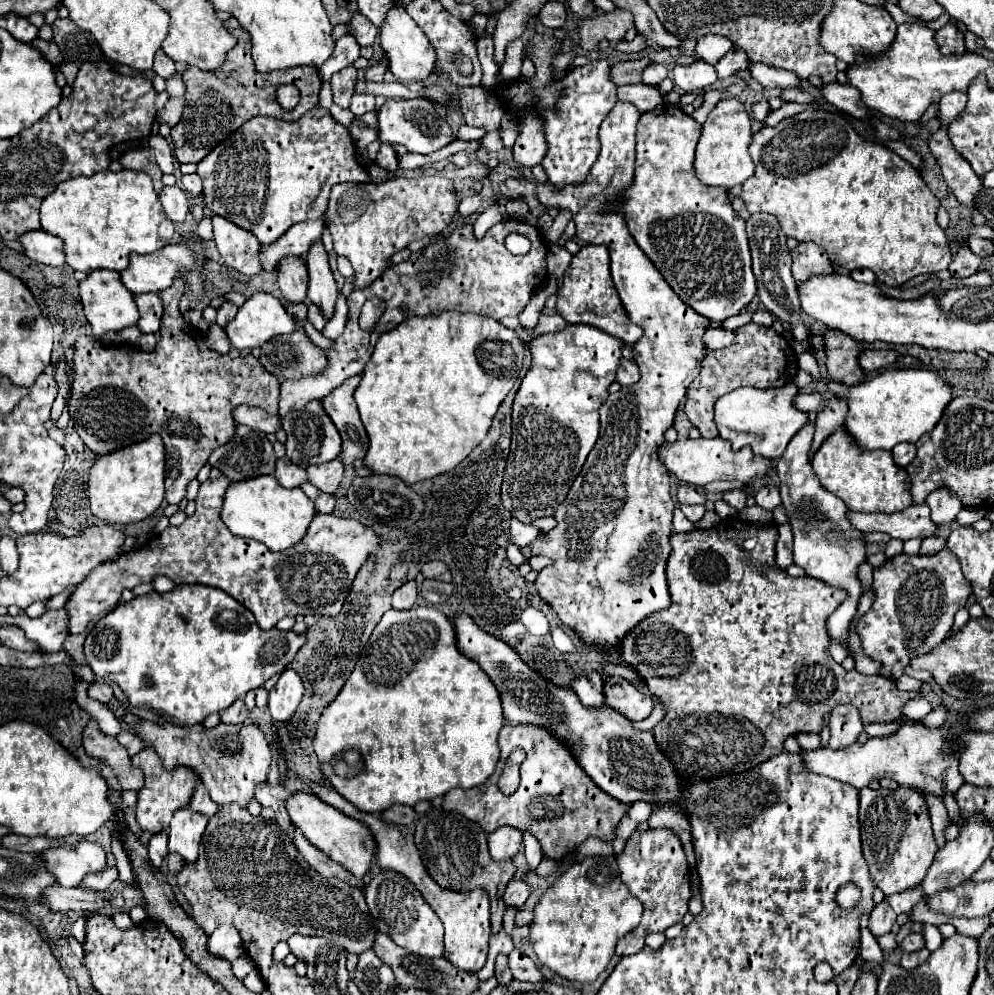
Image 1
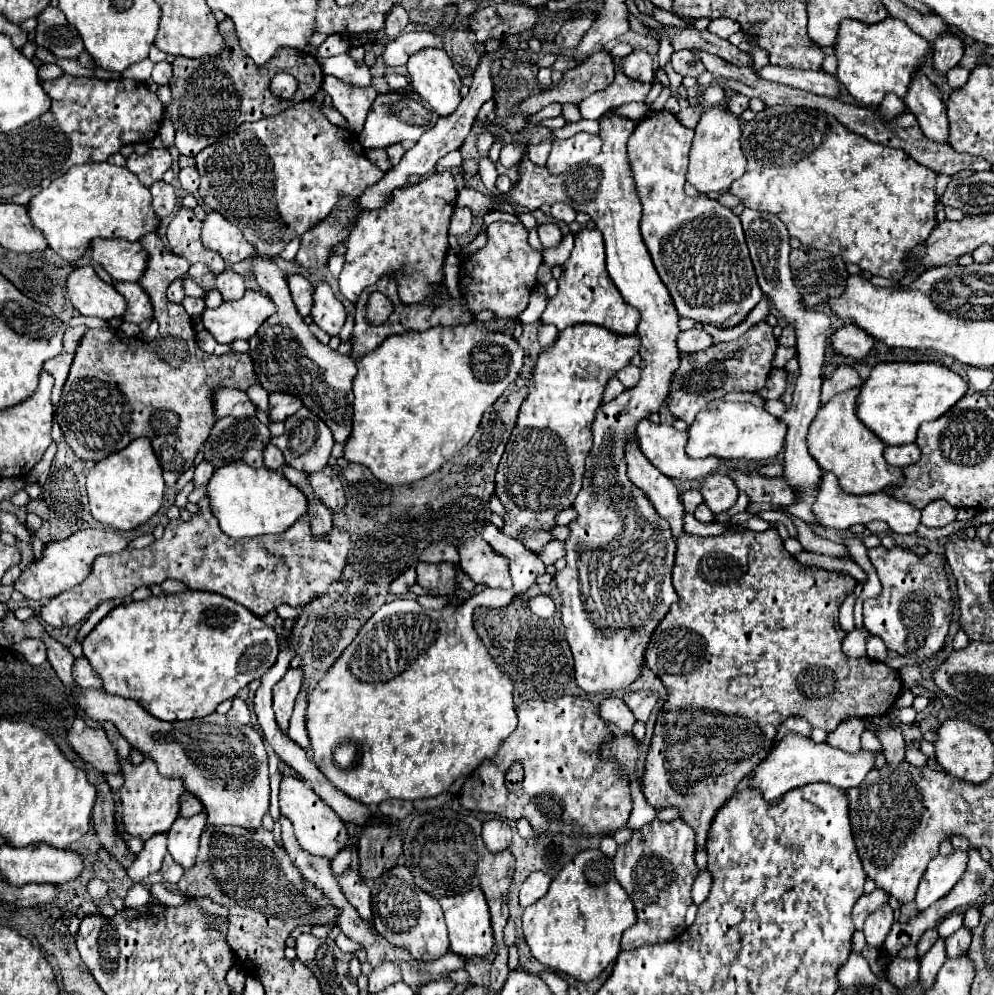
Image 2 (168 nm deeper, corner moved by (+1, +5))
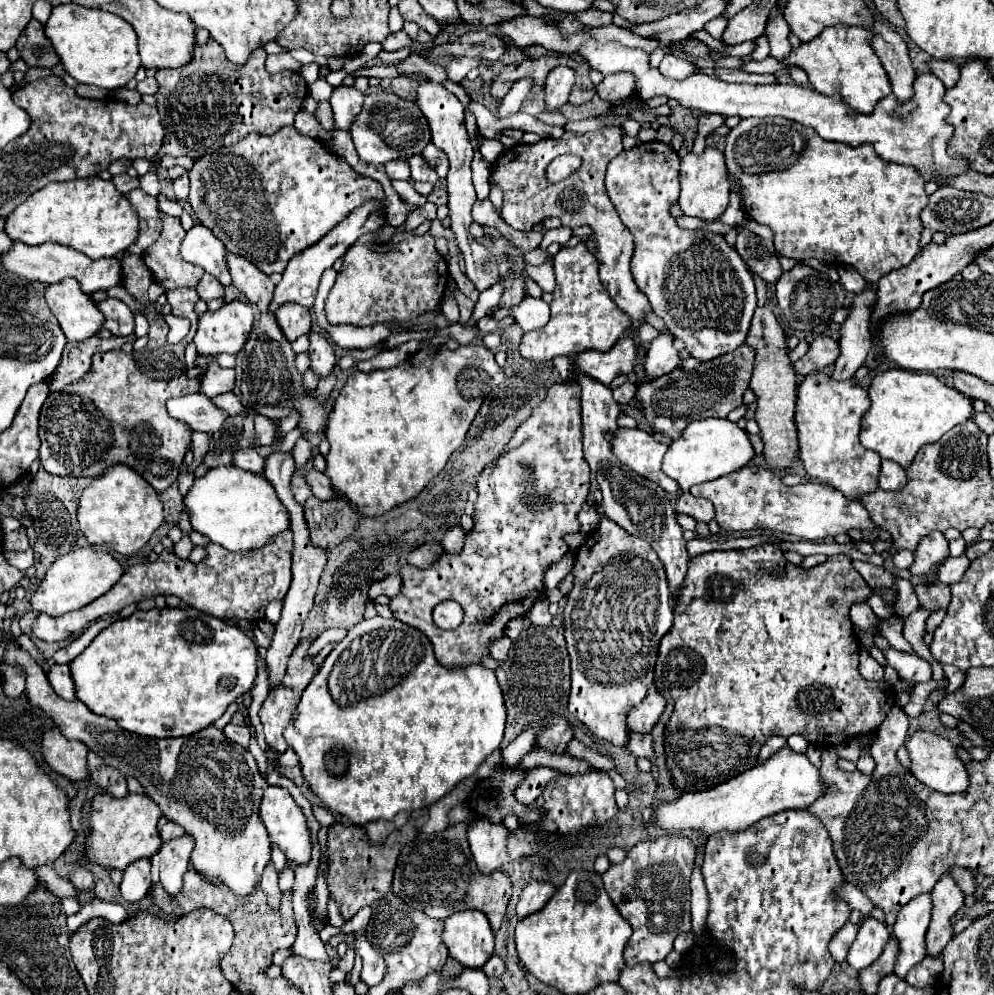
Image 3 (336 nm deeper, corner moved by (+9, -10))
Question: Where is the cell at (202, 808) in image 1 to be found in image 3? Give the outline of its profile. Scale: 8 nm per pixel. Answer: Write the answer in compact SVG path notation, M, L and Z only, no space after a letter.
M162 816L162 818L158 820L158 834L160 834L162 842L168 842L168 840L174 840L174 838L184 836L186 832L184 832L178 824L174 824L174 822L170 822L170 820L166 820L166 818Z

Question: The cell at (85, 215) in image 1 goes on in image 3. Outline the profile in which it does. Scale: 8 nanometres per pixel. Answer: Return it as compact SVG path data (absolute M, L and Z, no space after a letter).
M90 176L48 184L34 192L34 196L14 208L6 218L6 234L12 240L20 240L30 246L58 242L98 260L128 250L138 236L138 216L126 196L120 194L112 182Z

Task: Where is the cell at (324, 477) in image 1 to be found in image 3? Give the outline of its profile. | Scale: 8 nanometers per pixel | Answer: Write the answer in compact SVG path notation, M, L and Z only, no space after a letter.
M312 496L312 498L306 500L306 504L304 504L304 518L306 518L308 530L310 530L310 542L316 548L322 548L322 550L336 548L360 524L360 516L344 500L326 500L326 502L322 502L316 496Z

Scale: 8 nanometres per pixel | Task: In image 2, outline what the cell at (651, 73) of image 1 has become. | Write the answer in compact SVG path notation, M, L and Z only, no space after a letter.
M634 51L628 57L624 57L622 61L624 73L632 79L638 81L652 81L654 79L654 65L652 65L652 57L646 51Z

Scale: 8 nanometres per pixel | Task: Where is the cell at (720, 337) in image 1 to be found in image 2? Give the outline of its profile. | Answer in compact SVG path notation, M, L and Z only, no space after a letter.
M688 329L678 335L678 349L680 353L694 353L704 351L712 345L712 335L704 329Z

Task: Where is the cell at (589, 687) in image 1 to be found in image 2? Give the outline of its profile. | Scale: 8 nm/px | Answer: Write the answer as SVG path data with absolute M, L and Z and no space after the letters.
M604 697L598 703L598 715L602 715L602 719L610 725L616 725L622 731L632 731L632 725L636 721L636 717L630 713L630 709L624 705L624 701L620 697Z

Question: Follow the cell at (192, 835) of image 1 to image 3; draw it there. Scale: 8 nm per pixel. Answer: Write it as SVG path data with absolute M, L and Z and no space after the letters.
M184 834L182 838L162 844L160 856L160 882L170 896L178 896L182 890L182 878L190 870L190 854L194 848L192 836Z

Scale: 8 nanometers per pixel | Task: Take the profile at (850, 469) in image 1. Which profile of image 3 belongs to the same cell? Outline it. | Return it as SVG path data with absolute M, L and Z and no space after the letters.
M816 372L804 376L798 384L796 428L806 474L840 490L850 500L858 500L862 494L878 488L880 456L864 448L858 440L866 408L870 408L868 392L854 380L834 380L828 374Z

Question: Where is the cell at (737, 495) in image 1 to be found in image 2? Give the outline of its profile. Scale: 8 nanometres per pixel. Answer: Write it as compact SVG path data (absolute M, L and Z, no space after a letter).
M720 473L706 477L700 493L704 497L704 503L714 513L722 513L730 509L732 505L736 505L736 499L738 499L738 487L734 485L734 481L728 475L720 475Z

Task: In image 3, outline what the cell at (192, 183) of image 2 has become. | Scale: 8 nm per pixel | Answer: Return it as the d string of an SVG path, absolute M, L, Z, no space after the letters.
M182 174L180 178L174 180L174 192L176 192L178 200L186 200L188 198L188 184L190 184L188 174Z

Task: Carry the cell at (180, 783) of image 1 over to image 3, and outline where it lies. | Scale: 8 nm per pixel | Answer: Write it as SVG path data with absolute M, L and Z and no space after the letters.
M96 794L92 798L92 806L88 812L90 832L84 844L86 858L92 864L116 870L124 870L134 860L150 858L162 846L162 840L158 838L156 830L160 816L162 812L158 810L158 804L150 800L150 796L130 794L126 798L114 798L110 794Z

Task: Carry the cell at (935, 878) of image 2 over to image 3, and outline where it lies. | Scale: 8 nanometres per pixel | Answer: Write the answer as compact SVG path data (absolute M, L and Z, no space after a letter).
M920 894L910 904L898 912L896 924L892 928L894 938L898 940L898 958L894 964L894 974L904 978L910 968L920 964L926 958L926 930L930 924L932 896Z

